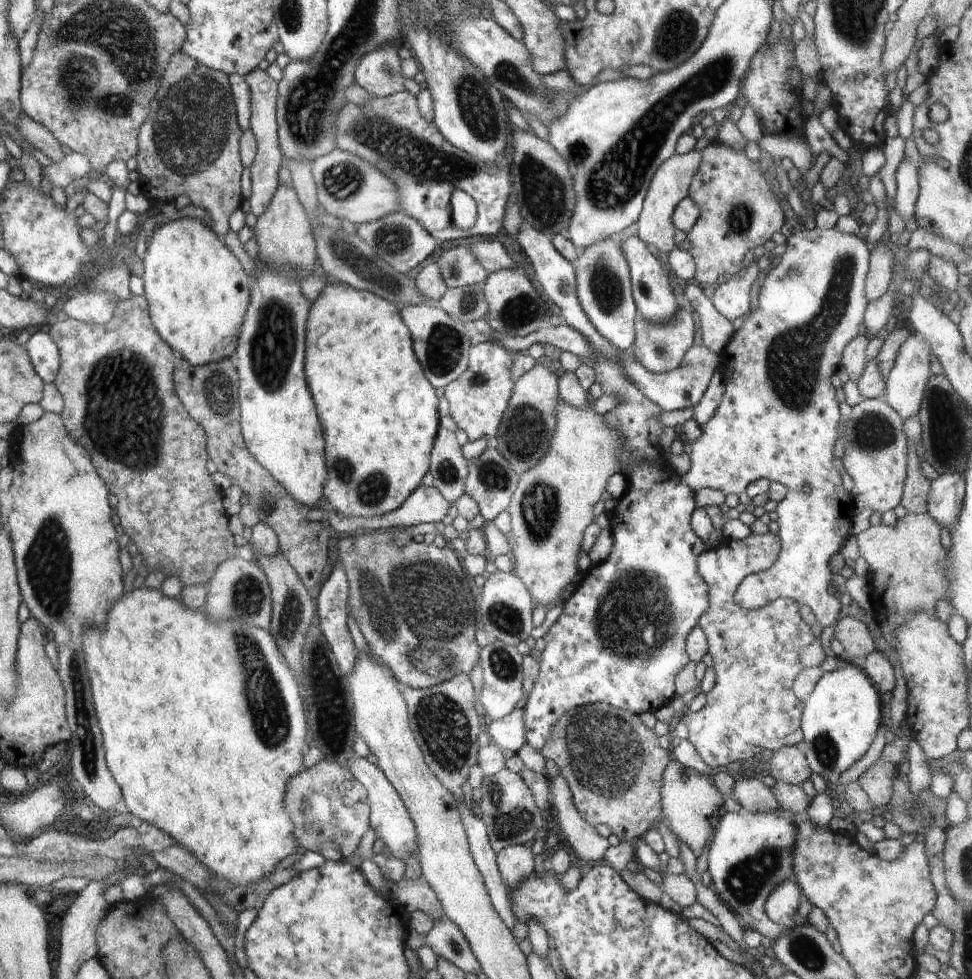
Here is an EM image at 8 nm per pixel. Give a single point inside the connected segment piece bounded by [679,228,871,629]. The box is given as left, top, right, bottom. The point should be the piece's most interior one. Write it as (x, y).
(779, 418)

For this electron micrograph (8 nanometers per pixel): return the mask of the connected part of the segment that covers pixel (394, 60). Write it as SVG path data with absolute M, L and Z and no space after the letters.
M387 43L361 58L355 70L355 82L373 97L387 97L402 91L417 97L420 85L402 73L398 49L391 45Z

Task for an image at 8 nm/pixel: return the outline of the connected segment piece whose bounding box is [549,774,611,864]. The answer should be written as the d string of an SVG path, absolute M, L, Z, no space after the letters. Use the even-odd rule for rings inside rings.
M564 777L550 778L551 806L556 810L556 822L560 828L561 843L578 862L598 862L611 846L596 828L587 823L574 806L572 791Z

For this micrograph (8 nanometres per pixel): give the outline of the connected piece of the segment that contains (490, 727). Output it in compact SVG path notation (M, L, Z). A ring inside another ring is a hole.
M514 709L504 718L485 722L485 730L491 736L492 742L502 750L508 748L517 753L527 743L525 737L525 712L523 709Z

